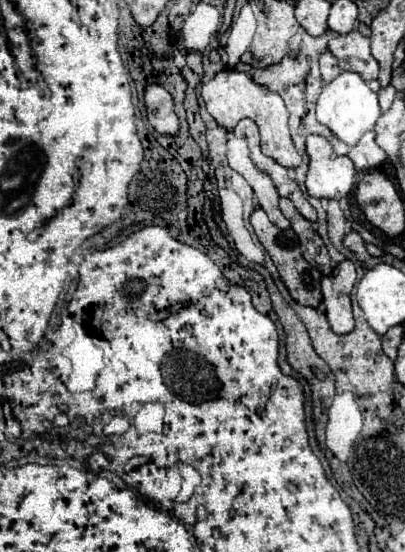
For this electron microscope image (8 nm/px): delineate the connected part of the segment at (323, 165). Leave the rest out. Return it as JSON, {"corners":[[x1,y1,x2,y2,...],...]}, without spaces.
{"corners":[[307,136,307,194,315,198,345,198,355,184,355,166,347,156,335,156,323,136]]}

